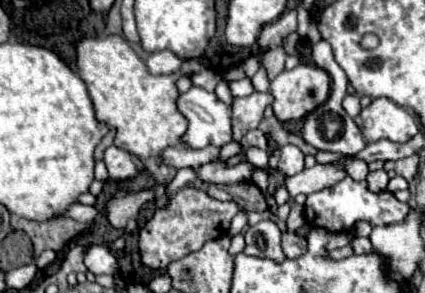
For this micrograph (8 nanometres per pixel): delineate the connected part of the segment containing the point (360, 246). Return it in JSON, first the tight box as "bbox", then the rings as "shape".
{"bbox":[351,238,373,254],"shape":[[[353,238],[351,242],[355,254],[371,254],[373,252],[373,244],[369,238]]]}

